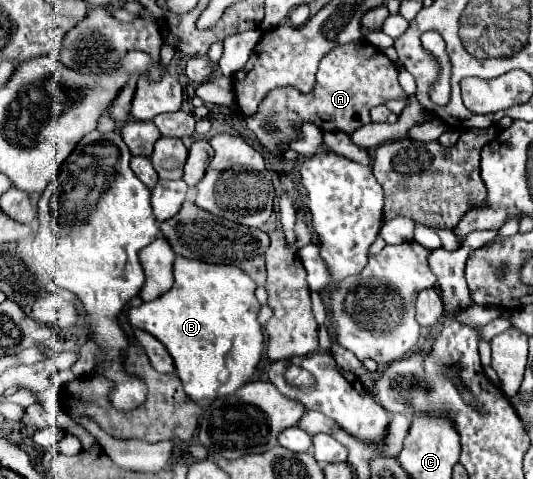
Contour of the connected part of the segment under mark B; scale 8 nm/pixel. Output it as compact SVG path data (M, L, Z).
M182 256L174 262L174 286L160 298L144 302L138 308L128 310L128 320L132 326L142 328L156 336L170 356L174 358L176 372L182 380L184 392L194 402L216 400L234 394L238 388L250 382L254 370L264 356L264 332L258 322L260 302L254 296L256 282L250 280L242 270L224 264L208 264L198 260L186 260Z

